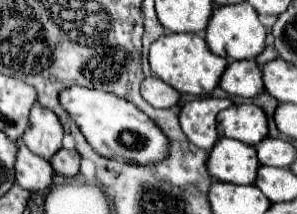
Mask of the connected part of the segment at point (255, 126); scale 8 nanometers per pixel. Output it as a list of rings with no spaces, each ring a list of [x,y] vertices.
[[[235,104],[223,110],[217,122],[221,136],[235,138],[251,146],[257,146],[269,134],[265,112],[259,106],[251,106],[251,104]]]

